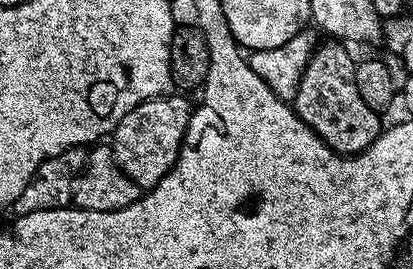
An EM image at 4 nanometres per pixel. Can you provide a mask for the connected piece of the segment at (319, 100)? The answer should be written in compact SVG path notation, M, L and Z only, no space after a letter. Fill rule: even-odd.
M340 40L327 41L326 45L318 44L314 48L291 104L299 119L303 119L303 123L307 123L334 153L361 153L383 132L382 114L372 109L359 93L355 83L355 57L344 49L346 46Z

